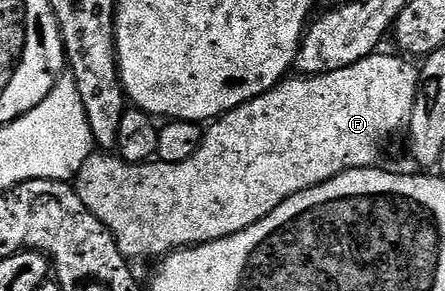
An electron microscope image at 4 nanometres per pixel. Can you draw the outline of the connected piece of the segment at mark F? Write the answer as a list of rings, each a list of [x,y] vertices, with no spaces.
[[[383,55],[367,56],[361,62],[353,62],[353,66],[345,66],[345,70],[329,74],[284,79],[276,88],[214,121],[204,131],[201,146],[185,162],[126,164],[115,154],[92,154],[75,176],[75,193],[111,231],[121,254],[131,262],[141,256],[162,258],[180,248],[229,238],[261,222],[281,202],[315,184],[323,184],[351,168],[369,168],[380,163],[383,143],[394,132],[402,133],[411,119],[420,73],[402,55]]]

